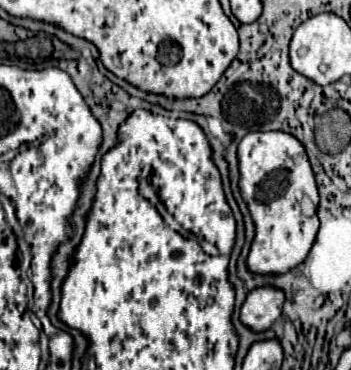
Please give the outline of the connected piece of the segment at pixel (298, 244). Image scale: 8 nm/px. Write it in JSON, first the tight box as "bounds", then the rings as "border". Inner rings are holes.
{"bounds":[239,130,319,274],"border":[[[273,130],[273,132],[249,132],[241,144],[239,144],[239,172],[241,172],[241,194],[245,202],[249,204],[249,210],[255,220],[255,240],[247,258],[247,266],[255,274],[283,274],[289,268],[295,268],[301,264],[309,250],[315,244],[317,232],[319,232],[319,190],[315,182],[313,168],[309,164],[305,146],[287,132]]]}

